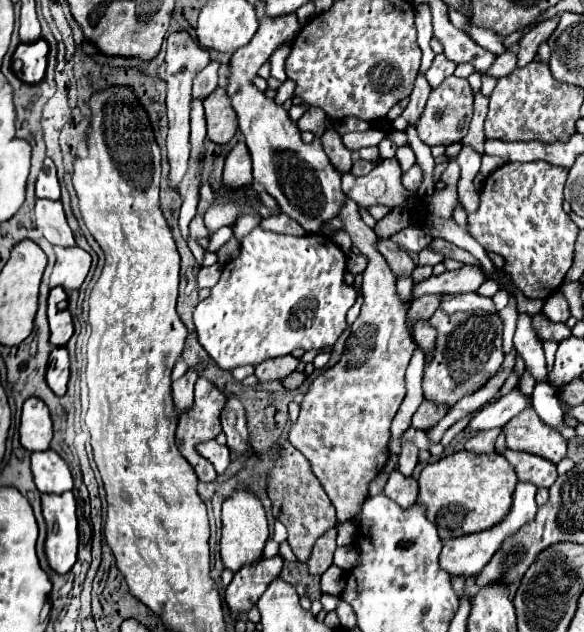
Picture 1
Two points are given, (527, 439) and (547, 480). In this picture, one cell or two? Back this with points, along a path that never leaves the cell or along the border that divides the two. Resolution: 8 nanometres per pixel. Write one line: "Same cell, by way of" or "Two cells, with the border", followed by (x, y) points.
Two cells, with the border (507, 448), (513, 449), (514, 451), (525, 451), (526, 453), (543, 457), (544, 459), (548, 459), (548, 461), (552, 461), (552, 463), (557, 464)

